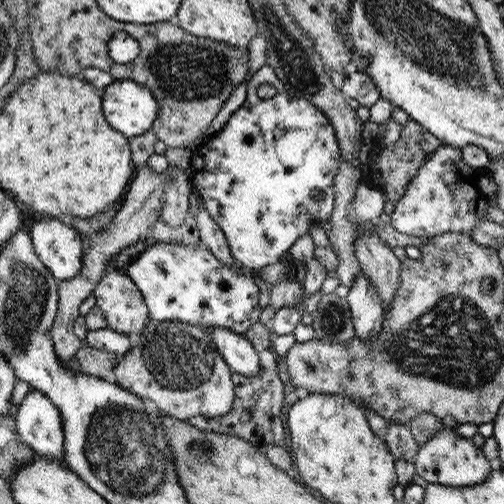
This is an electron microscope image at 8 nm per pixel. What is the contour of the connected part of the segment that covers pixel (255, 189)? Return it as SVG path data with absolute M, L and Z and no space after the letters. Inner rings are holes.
M265 64L248 81L246 99L240 108L219 131L194 146L194 159L184 178L191 192L202 197L206 211L224 231L232 257L242 266L259 272L261 268L280 263L296 239L312 225L328 222L336 197L332 183L341 159L342 149L327 114L311 101L292 96L271 65ZM264 84L272 84L278 94L262 100L256 89ZM316 190L322 192L322 199L314 199Z

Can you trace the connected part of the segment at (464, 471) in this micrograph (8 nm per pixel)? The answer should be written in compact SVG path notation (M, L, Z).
M443 426L424 445L419 445L416 453L415 471L428 483L452 485L452 487L472 486L484 483L492 475L492 466L482 452L472 444L472 439L462 438L456 430Z

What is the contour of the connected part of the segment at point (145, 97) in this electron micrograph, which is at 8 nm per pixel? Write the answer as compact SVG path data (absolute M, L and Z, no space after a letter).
M130 79L115 80L104 89L108 123L124 136L140 136L154 127L159 101L146 85Z

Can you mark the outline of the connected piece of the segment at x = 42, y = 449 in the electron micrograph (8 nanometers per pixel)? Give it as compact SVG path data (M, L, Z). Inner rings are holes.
M30 387L22 403L18 405L15 419L17 433L26 446L29 446L36 455L44 456L48 460L60 460L68 467L64 459L64 433L60 411L44 393Z

